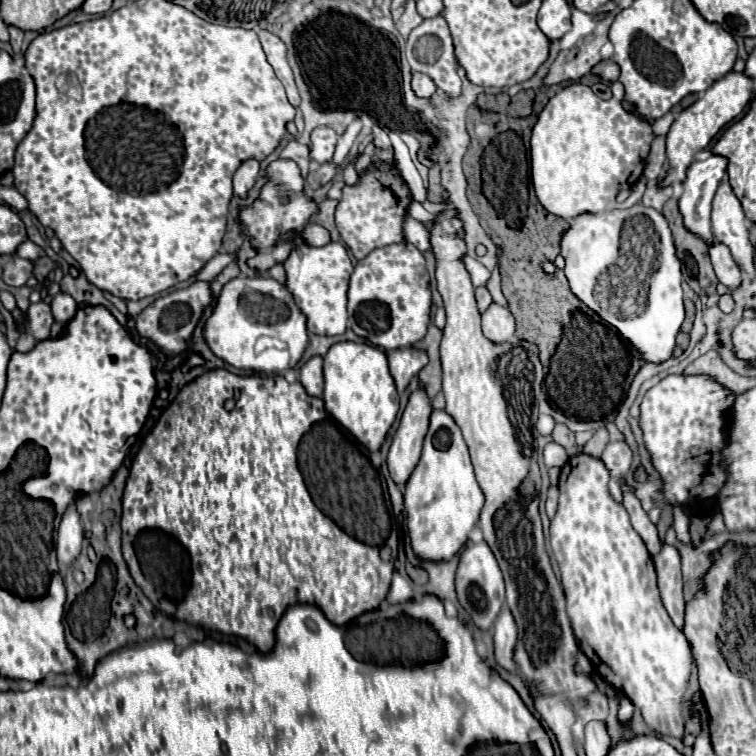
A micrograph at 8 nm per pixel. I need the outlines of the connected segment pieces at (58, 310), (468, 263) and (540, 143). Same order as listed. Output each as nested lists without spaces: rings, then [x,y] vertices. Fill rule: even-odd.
[[[57,293],[51,301],[51,309],[53,309],[53,317],[59,323],[69,323],[75,315],[77,315],[77,303],[71,295],[65,293]]]
[[[465,257],[465,267],[467,267],[467,271],[471,273],[471,281],[473,281],[475,287],[487,285],[491,273],[489,273],[479,261],[475,261],[475,259],[471,259],[471,257]]]
[[[573,83],[549,99],[531,137],[531,181],[541,205],[571,221],[581,213],[603,213],[615,201],[623,183],[633,185],[641,173],[653,129],[623,109],[623,85],[611,83],[611,99],[597,97],[591,87]]]

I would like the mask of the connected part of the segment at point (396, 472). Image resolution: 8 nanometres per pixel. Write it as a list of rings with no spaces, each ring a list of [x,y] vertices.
[[[423,389],[413,391],[387,455],[391,479],[399,489],[405,487],[407,479],[411,477],[419,461],[423,437],[429,427],[429,415],[431,415],[431,405],[427,395],[423,393]]]

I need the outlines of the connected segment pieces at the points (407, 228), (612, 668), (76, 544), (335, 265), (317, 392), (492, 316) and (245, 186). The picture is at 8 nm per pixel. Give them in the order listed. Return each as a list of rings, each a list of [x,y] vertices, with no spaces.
[[[413,217],[405,219],[403,235],[405,235],[405,241],[413,243],[419,251],[429,251],[431,249],[431,245],[429,245],[429,231],[425,229],[423,223],[415,221]]]
[[[585,453],[571,457],[561,471],[559,507],[557,515],[551,519],[551,551],[561,569],[561,583],[567,597],[567,615],[571,619],[577,643],[593,663],[595,671],[615,689],[623,691],[631,703],[641,709],[643,719],[651,731],[681,739],[685,723],[681,703],[693,667],[689,643],[685,635],[671,623],[659,599],[653,559],[643,539],[631,527],[625,507],[611,497],[607,483],[609,471],[601,459]]]
[[[71,503],[57,529],[57,559],[63,565],[75,561],[83,545],[83,525],[75,503]]]
[[[299,243],[285,261],[287,289],[293,293],[297,307],[307,317],[307,329],[315,335],[341,335],[347,329],[347,287],[353,263],[345,245],[329,243],[325,247],[307,247]]]
[[[313,357],[301,367],[301,385],[307,389],[309,395],[321,397],[323,395],[323,359]]]
[[[491,303],[483,313],[483,333],[493,343],[509,343],[515,339],[515,321],[507,307]]]
[[[245,161],[237,173],[233,175],[233,193],[239,197],[239,199],[247,199],[249,191],[255,187],[255,181],[257,181],[257,175],[259,175],[259,161]]]

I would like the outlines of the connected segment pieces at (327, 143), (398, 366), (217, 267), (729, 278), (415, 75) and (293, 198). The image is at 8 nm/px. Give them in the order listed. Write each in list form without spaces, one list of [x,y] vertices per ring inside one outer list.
[[[317,127],[311,133],[311,159],[317,163],[331,161],[337,145],[337,133],[331,127]]]
[[[405,347],[405,349],[395,349],[391,353],[387,353],[389,357],[389,369],[391,369],[391,375],[395,379],[395,385],[397,385],[397,391],[403,393],[411,379],[427,365],[429,357],[425,351],[421,349],[415,349],[415,347]]]
[[[217,254],[211,260],[209,260],[203,269],[197,274],[196,281],[211,281],[215,278],[221,271],[233,262],[235,259],[235,254]]]
[[[713,243],[709,247],[709,255],[719,283],[725,285],[729,291],[735,291],[741,285],[741,269],[733,261],[729,249],[721,243]]]
[[[419,71],[411,73],[411,89],[415,91],[417,97],[423,97],[423,99],[431,99],[431,95],[435,95],[437,91],[437,87],[433,85],[433,79]]]
[[[277,159],[269,165],[267,173],[269,181],[261,189],[261,197],[251,207],[243,207],[239,213],[239,221],[243,227],[247,225],[247,233],[251,235],[253,247],[257,249],[273,247],[277,243],[279,233],[301,231],[309,217],[317,213],[317,205],[305,197],[305,181],[299,173],[299,167],[293,161]]]

